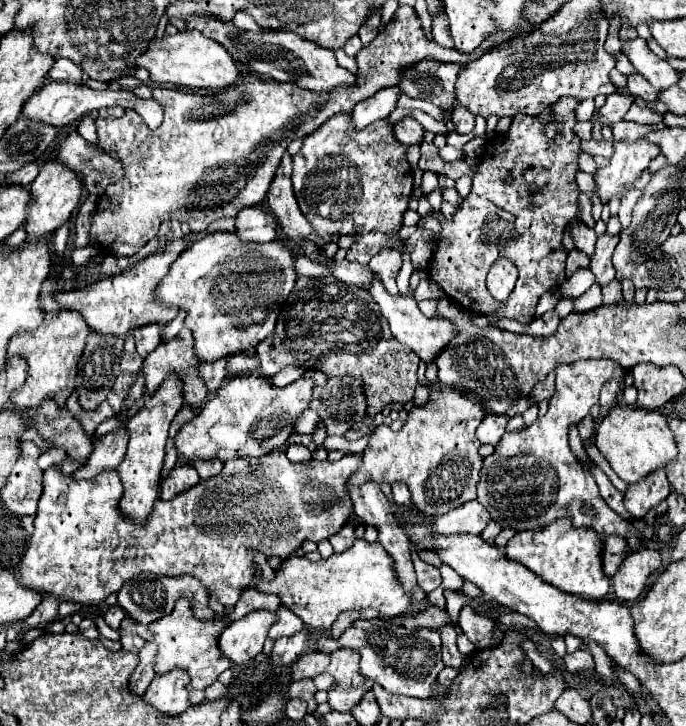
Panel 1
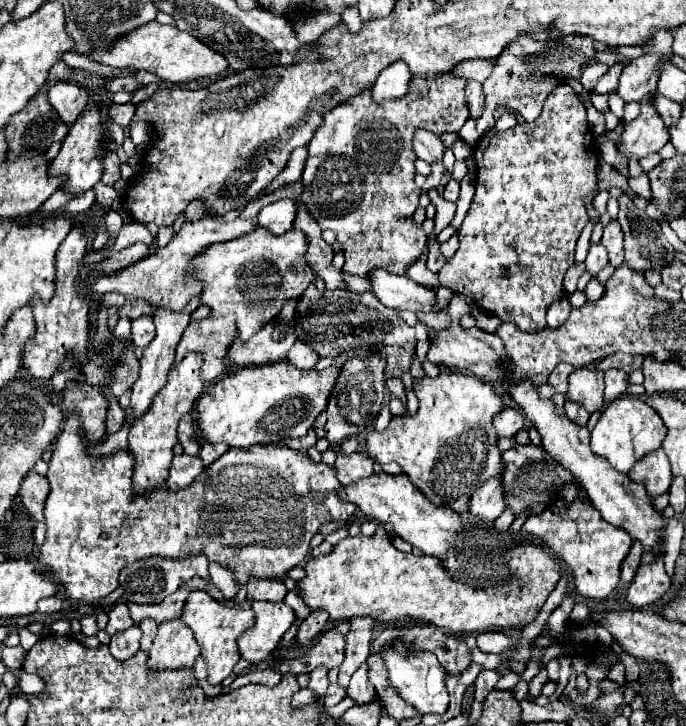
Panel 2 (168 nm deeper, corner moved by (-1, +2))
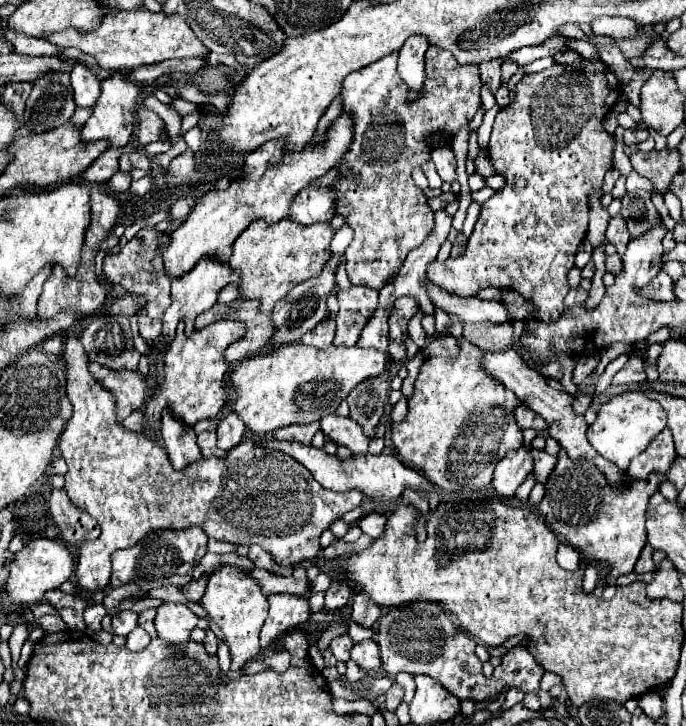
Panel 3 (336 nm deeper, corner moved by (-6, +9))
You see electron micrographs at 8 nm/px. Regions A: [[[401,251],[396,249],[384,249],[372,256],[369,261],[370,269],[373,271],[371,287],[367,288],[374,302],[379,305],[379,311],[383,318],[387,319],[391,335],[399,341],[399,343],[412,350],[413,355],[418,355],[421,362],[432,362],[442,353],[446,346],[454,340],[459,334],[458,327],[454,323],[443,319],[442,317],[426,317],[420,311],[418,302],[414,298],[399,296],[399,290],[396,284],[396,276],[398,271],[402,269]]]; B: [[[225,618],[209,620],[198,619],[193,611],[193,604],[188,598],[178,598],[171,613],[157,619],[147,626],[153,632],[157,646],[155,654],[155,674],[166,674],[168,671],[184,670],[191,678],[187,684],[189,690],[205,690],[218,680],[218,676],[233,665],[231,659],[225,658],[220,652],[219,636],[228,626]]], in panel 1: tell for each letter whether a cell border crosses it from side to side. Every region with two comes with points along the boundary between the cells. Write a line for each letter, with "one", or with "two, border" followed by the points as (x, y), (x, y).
A: two, border (373, 275), (381, 281), (383, 287), (390, 294), (398, 296)
B: one

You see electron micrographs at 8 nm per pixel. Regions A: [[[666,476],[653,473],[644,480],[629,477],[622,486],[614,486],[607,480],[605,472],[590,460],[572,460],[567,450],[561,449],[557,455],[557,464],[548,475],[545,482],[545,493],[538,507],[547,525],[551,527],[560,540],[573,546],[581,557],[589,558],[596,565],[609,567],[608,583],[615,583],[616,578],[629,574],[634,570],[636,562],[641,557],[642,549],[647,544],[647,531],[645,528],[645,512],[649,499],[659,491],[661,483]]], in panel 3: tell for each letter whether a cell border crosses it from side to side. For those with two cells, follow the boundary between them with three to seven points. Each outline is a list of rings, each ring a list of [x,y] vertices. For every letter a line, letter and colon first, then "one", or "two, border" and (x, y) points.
A: one

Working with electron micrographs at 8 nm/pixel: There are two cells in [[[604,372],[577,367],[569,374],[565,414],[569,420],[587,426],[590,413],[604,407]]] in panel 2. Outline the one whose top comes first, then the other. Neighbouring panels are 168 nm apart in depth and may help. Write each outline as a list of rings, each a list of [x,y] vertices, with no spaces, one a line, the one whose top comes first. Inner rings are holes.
[[[577,367],[569,374],[565,397],[591,413],[604,407],[604,390],[604,372]]]
[[[566,399],[564,412],[567,414],[569,420],[579,425],[579,427],[587,426],[587,421],[589,421],[590,418],[590,412],[584,409],[584,407],[577,406],[577,404],[574,404],[571,400]]]

